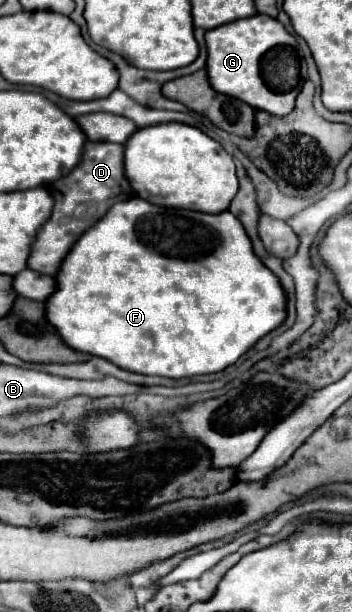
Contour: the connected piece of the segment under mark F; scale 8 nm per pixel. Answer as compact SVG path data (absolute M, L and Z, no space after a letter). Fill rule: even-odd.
M134 197L126 203L114 205L108 215L104 215L90 231L82 235L82 239L72 247L70 255L62 261L62 271L56 277L58 291L48 299L46 315L48 321L60 331L66 345L70 345L76 351L96 355L110 359L114 365L142 373L142 375L160 375L170 379L184 379L184 377L196 377L196 375L208 375L218 373L226 369L228 365L236 363L240 355L244 355L248 349L252 349L264 335L274 331L286 321L286 293L278 281L278 277L254 255L250 237L246 231L242 231L242 223L230 215L230 211L224 211L220 215L208 215L198 211L184 211L184 209L166 209L152 205L140 197Z

